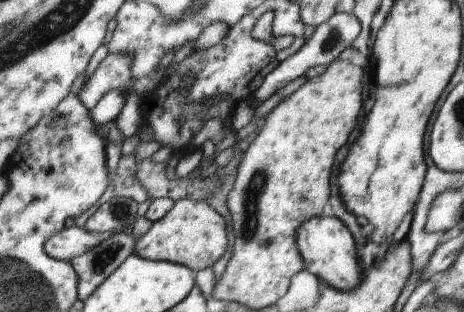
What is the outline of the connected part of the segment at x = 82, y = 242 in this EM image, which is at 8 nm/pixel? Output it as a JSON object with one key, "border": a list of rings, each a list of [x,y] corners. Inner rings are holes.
{"border":[[[78,226],[64,228],[45,243],[45,253],[50,258],[70,262],[107,241],[111,234],[112,232],[92,232]]]}

